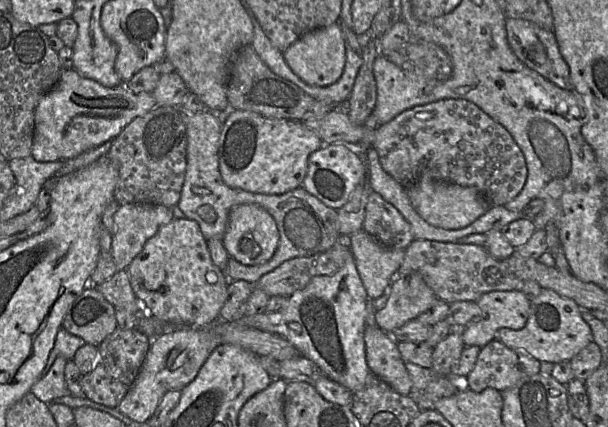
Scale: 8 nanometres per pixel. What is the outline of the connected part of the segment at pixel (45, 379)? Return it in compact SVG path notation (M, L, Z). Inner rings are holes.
M58 356L49 371L31 388L31 392L44 403L51 403L57 398L70 395L65 381L65 365L68 360Z

